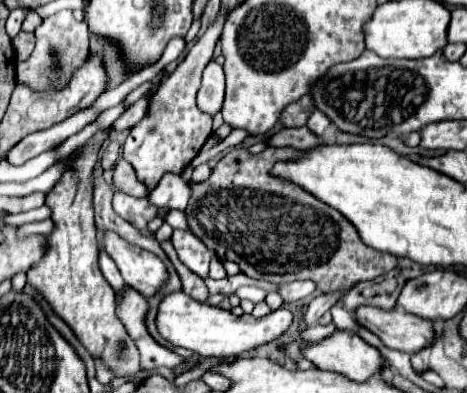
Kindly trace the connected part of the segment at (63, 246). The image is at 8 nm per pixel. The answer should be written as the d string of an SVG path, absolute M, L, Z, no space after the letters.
M98 132L86 146L82 146L78 150L80 156L72 164L72 170L66 172L64 178L60 180L60 184L56 184L48 192L46 204L52 208L52 220L56 224L56 230L48 236L48 252L44 254L44 258L28 270L28 284L38 294L42 294L44 300L52 306L54 314L60 316L72 328L72 332L84 344L84 348L90 352L90 356L102 358L102 360L106 356L104 364L114 374L130 376L130 374L136 374L140 370L140 354L138 354L134 340L128 336L124 324L114 314L114 290L104 280L104 276L98 268L98 242L96 242L96 226L94 226L94 210L92 210L92 180L90 180L90 176L92 176L92 170L94 170L94 164L96 164L98 150L102 148L104 140L106 140L104 132Z

